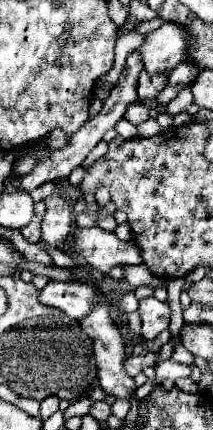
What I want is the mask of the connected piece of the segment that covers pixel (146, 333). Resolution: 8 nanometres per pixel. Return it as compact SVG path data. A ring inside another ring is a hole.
M145 297L139 301L139 313L143 319L143 329L141 329L141 337L151 341L155 339L163 329L169 327L169 317L171 317L171 309L167 303L157 301L155 297Z

